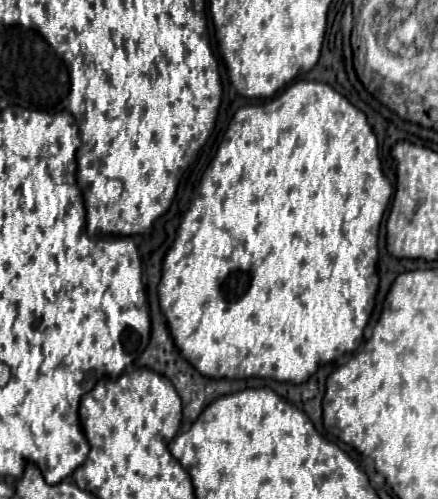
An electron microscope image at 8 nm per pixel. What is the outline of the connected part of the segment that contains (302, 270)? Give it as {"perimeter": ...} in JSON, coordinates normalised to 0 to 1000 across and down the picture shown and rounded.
{"perimeter":[[[671,164],[635,192],[603,200],[598,208],[571,208],[548,216],[511,281],[461,353],[457,389],[434,409],[416,449],[406,453],[406,473],[384,501],[370,533],[370,561],[361,573],[365,617],[384,641],[388,665],[416,713],[475,758],[621,758],[639,766],[689,770],[731,733],[776,721],[785,709],[804,709],[831,685],[831,657],[854,621],[854,597],[863,585],[863,461],[881,413],[895,393],[895,369],[872,345],[863,317],[863,281],[836,240],[836,228],[799,208],[781,188],[740,164]]]}

